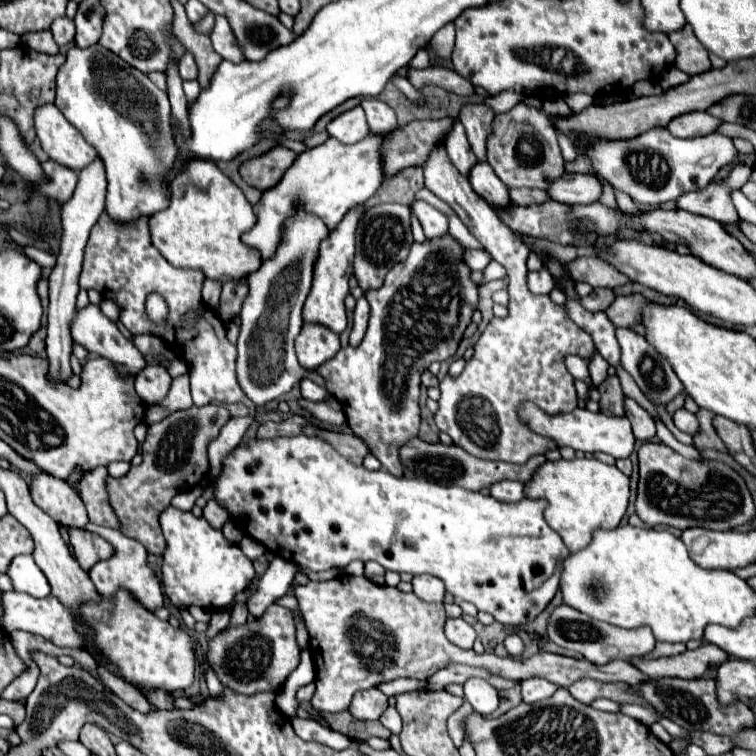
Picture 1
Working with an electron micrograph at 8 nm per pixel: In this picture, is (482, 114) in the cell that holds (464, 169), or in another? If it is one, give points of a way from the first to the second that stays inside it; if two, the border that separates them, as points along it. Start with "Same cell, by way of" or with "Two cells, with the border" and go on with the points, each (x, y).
Two cells, with the border (457, 118), (464, 125), (468, 137), (468, 142), (470, 142), (472, 150), (474, 151), (476, 158), (478, 159), (478, 162)

